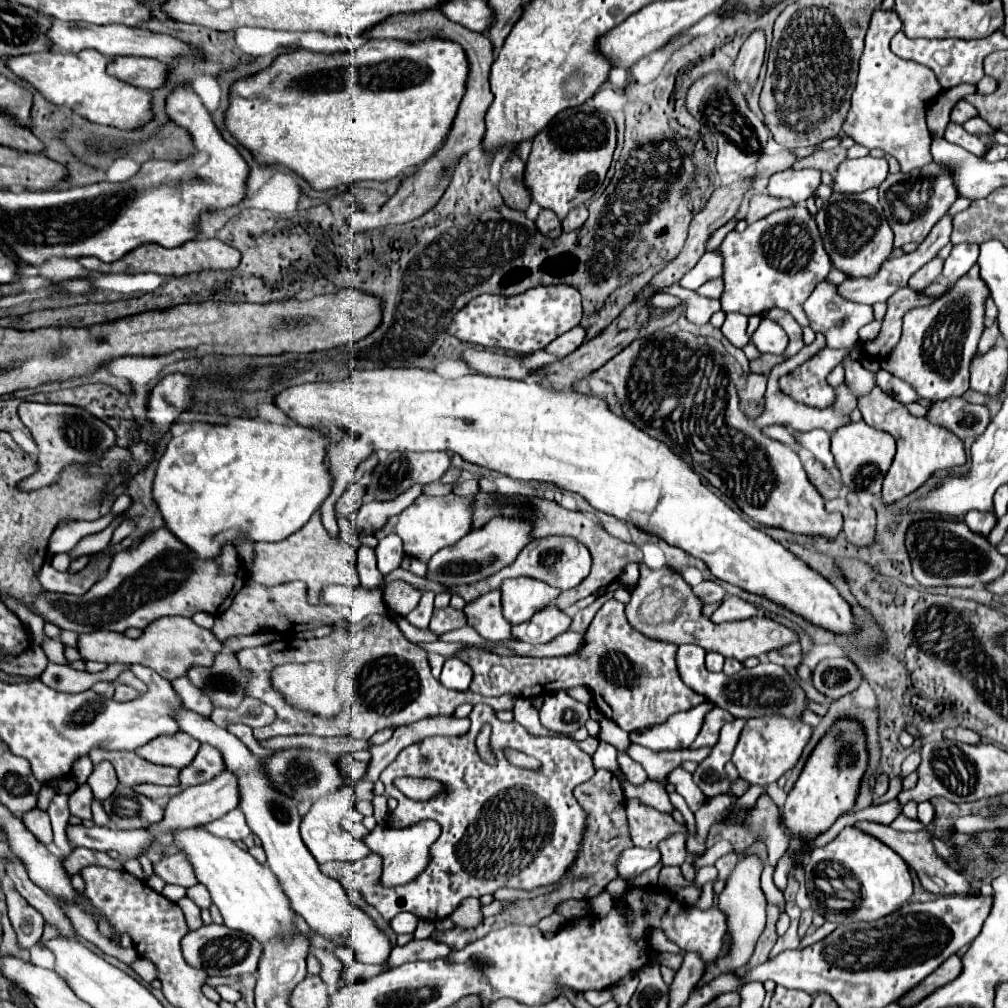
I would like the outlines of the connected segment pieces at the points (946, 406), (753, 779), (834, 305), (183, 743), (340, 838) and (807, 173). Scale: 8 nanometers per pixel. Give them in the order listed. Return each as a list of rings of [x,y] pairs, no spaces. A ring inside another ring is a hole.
[[[962,398],[932,402],[924,418],[930,424],[950,430],[960,440],[970,436],[980,436],[990,422],[990,414],[986,406],[972,406],[972,404],[966,404]]]
[[[782,716],[750,718],[736,742],[732,764],[736,766],[738,776],[742,780],[750,784],[758,784],[758,786],[770,786],[782,774],[794,768],[806,742],[810,740],[810,734],[812,734],[812,728],[804,724],[802,720],[792,720],[792,718],[782,718]]]
[[[822,280],[814,292],[810,294],[810,298],[802,304],[802,310],[810,322],[810,328],[814,332],[824,332],[826,336],[826,342],[830,348],[848,348],[852,346],[856,340],[858,340],[858,330],[872,322],[874,316],[872,316],[872,306],[866,306],[866,304],[858,304],[858,302],[848,302],[840,292],[838,292],[838,286],[834,282],[828,282],[828,280]]]
[[[176,732],[172,736],[158,736],[150,740],[146,746],[136,748],[136,754],[152,764],[184,768],[194,760],[200,742],[186,732]]]
[[[348,780],[340,790],[334,790],[326,796],[322,796],[320,800],[316,800],[308,812],[308,816],[302,818],[302,826],[300,826],[300,834],[304,844],[308,846],[308,850],[312,852],[312,856],[316,856],[316,860],[320,864],[328,862],[328,860],[344,860],[344,862],[356,862],[364,856],[370,854],[368,846],[360,840],[356,840],[348,830],[342,828],[342,808],[344,808],[344,798],[352,798],[354,796],[354,784]]]
[[[788,168],[784,172],[776,172],[774,176],[770,176],[766,190],[774,198],[788,198],[792,202],[804,202],[808,196],[816,192],[818,184],[820,184],[818,170]]]

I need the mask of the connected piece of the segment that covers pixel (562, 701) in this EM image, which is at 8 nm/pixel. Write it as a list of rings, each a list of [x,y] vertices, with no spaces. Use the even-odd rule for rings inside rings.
[[[568,692],[546,694],[540,708],[540,722],[552,732],[576,732],[588,720],[588,706],[574,700]]]

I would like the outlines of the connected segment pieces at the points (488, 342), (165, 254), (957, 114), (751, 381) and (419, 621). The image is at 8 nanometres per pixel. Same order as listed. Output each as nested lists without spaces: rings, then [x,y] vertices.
[[[550,284],[550,286],[536,286],[516,296],[480,294],[454,314],[448,334],[468,344],[480,344],[486,348],[504,348],[512,350],[518,356],[528,356],[534,354],[536,350],[544,350],[544,346],[548,346],[554,338],[578,326],[580,318],[582,318],[580,292],[568,284]]]
[[[216,238],[214,240],[190,240],[176,248],[144,244],[112,264],[104,264],[98,258],[80,258],[80,264],[94,272],[126,272],[126,274],[154,272],[154,274],[162,274],[162,276],[184,276],[184,274],[202,272],[202,270],[230,270],[230,268],[236,268],[238,262],[240,262],[240,252]]]
[[[960,100],[960,102],[954,106],[954,110],[952,110],[952,114],[950,114],[950,120],[952,120],[952,122],[958,122],[958,124],[964,124],[966,120],[970,120],[970,118],[974,118],[974,116],[978,116],[978,110],[976,110],[970,102]]]
[[[742,374],[744,388],[738,390],[742,412],[746,418],[754,420],[764,412],[764,394],[766,394],[766,384],[768,376],[764,374]]]
[[[424,592],[418,606],[406,616],[406,620],[418,628],[428,628],[432,612],[434,612],[434,592]]]

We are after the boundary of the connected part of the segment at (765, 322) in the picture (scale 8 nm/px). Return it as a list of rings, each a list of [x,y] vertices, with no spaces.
[[[762,318],[760,326],[752,334],[752,344],[760,352],[770,352],[770,354],[782,354],[784,346],[788,344],[788,336],[784,334],[784,328],[770,318]]]

